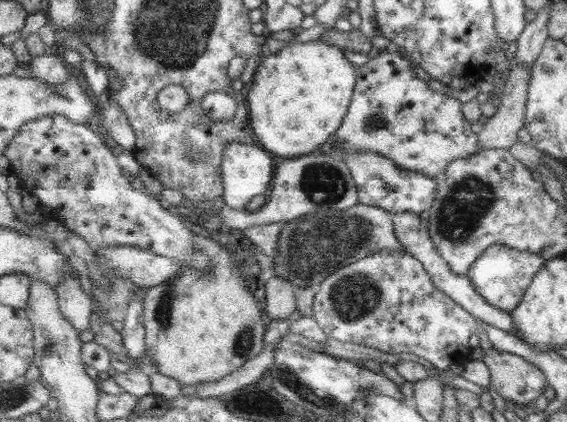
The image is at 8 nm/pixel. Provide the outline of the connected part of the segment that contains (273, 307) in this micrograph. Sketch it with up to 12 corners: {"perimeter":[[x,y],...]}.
{"perimeter":[[288,279],[266,283],[266,316],[286,320],[296,312],[296,287]]}

